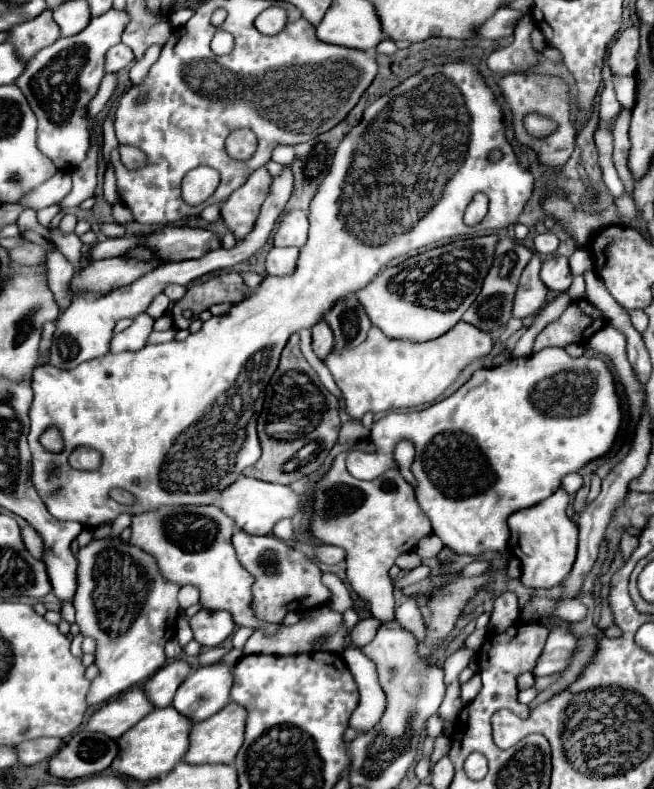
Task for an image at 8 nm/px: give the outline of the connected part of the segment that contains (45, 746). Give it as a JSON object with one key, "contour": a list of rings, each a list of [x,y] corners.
{"contour":[[[35,739],[29,743],[21,743],[17,747],[19,761],[23,765],[35,765],[43,759],[53,757],[59,751],[59,745],[61,745],[61,739]]]}

